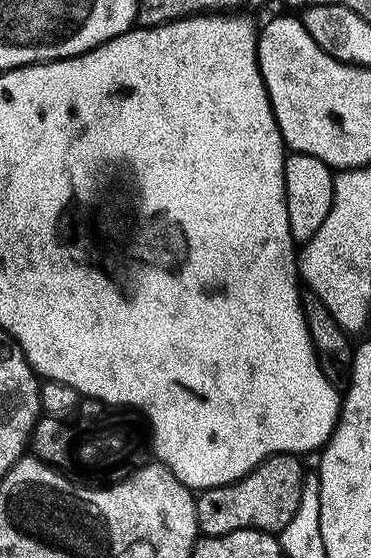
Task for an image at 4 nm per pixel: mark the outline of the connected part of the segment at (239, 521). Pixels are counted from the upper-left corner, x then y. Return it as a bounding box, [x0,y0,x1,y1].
[196,455,303,536]

